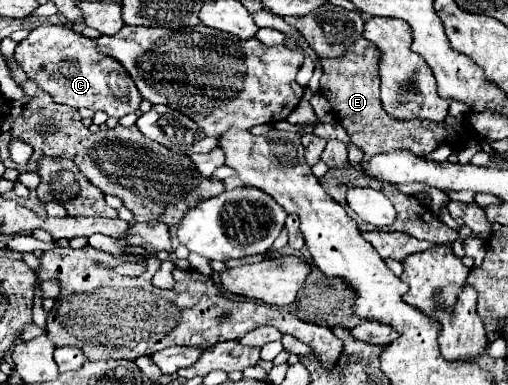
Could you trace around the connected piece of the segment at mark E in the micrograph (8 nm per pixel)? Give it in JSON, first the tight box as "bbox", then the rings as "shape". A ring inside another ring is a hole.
{"bbox":[321,37,465,157],"shape":[[[363,37],[355,41],[343,57],[333,61],[327,71],[335,73],[337,79],[325,79],[321,93],[331,103],[337,121],[345,127],[351,141],[359,145],[365,155],[375,155],[391,149],[409,149],[425,157],[441,145],[441,139],[445,145],[455,147],[455,135],[465,137],[465,125],[455,121],[455,127],[451,127],[453,119],[443,121],[443,127],[449,125],[449,129],[441,129],[441,123],[437,121],[419,121],[419,117],[413,117],[411,121],[393,121],[393,117],[387,117],[379,101],[379,49],[375,49],[371,41]]]}

